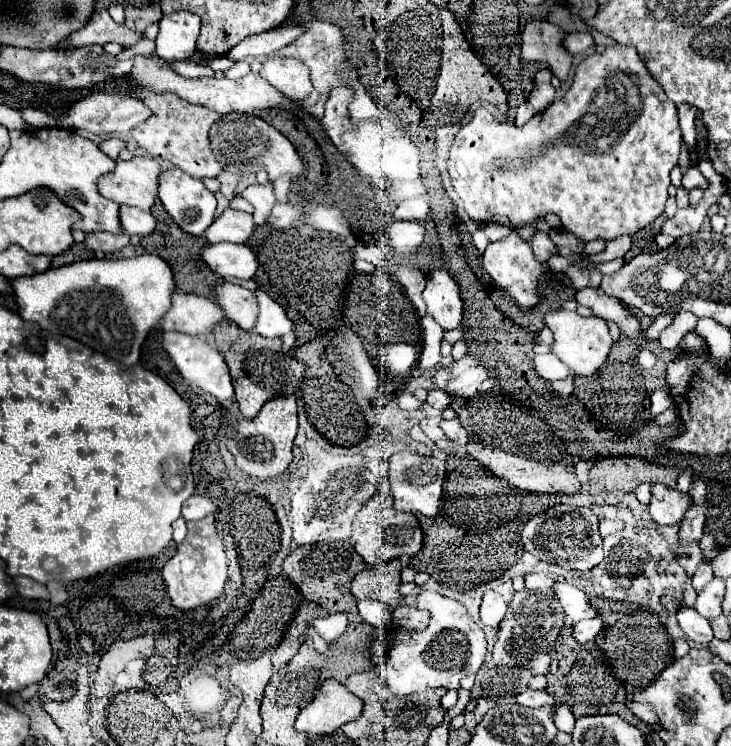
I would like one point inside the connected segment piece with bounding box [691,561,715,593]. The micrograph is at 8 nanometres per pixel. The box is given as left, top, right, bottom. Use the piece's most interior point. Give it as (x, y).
(704, 574)

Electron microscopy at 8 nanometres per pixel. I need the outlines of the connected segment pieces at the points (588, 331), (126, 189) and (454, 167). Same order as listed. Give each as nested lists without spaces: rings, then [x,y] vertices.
[[[559,309],[549,315],[545,315],[547,327],[553,331],[555,343],[553,343],[553,353],[575,373],[575,375],[593,375],[605,361],[611,351],[611,335],[605,319],[599,317],[581,317],[577,313]]]
[[[133,157],[131,161],[117,159],[115,171],[105,175],[103,179],[99,179],[99,193],[103,197],[119,203],[119,205],[129,205],[129,207],[137,207],[137,209],[149,211],[151,205],[155,203],[155,197],[157,197],[161,171],[163,171],[161,165],[151,157]]]
[[[615,45],[605,49],[603,53],[589,55],[575,71],[573,85],[565,93],[561,101],[551,103],[543,113],[537,113],[535,117],[527,121],[522,127],[513,123],[497,123],[497,119],[487,109],[477,109],[473,119],[461,127],[461,131],[455,135],[451,153],[455,155],[455,161],[449,163],[449,175],[453,179],[453,187],[463,197],[465,213],[469,219],[479,223],[495,223],[501,227],[509,227],[511,231],[517,231],[525,225],[533,225],[535,221],[543,219],[547,213],[557,213],[557,217],[563,223],[563,229],[575,233],[583,241],[591,239],[615,239],[619,235],[635,235],[639,229],[647,227],[651,221],[655,221],[665,211],[667,201],[667,189],[669,189],[669,171],[679,161],[679,145],[681,145],[681,129],[677,123],[677,107],[667,99],[667,95],[661,91],[659,83],[649,75],[647,67],[639,59],[637,51],[627,45]]]

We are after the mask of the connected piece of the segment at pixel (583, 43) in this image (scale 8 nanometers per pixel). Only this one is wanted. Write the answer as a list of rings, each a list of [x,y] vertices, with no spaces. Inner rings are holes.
[[[567,33],[561,41],[561,45],[565,47],[567,53],[571,55],[577,55],[581,51],[585,51],[587,47],[593,45],[593,37],[589,33]]]

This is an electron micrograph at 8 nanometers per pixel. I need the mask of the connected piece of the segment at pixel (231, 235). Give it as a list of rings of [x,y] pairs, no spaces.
[[[225,209],[205,231],[205,237],[209,243],[223,243],[223,241],[245,243],[251,237],[253,229],[255,229],[255,223],[249,213]]]

